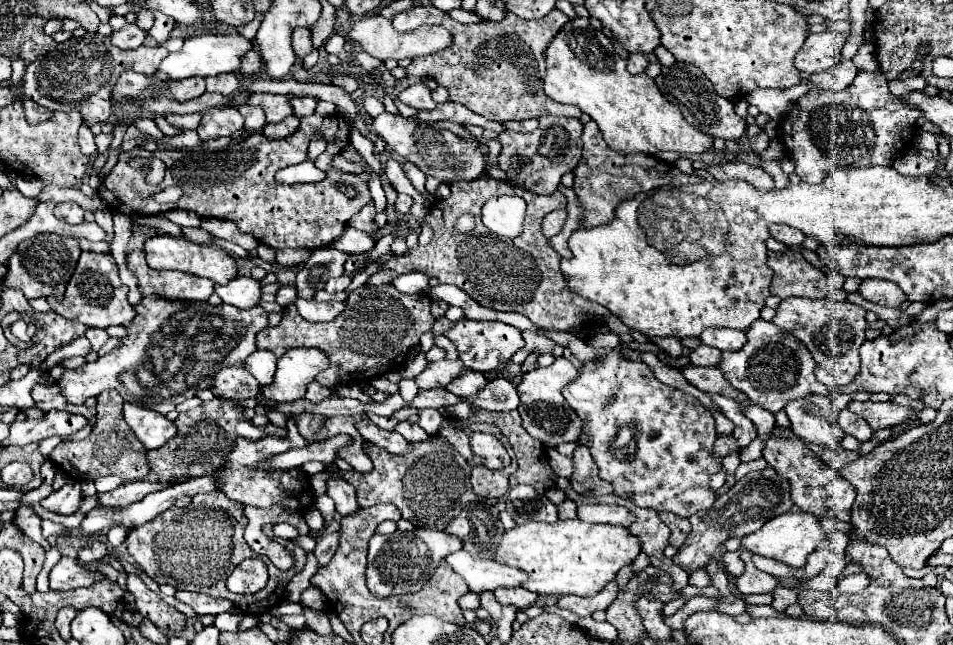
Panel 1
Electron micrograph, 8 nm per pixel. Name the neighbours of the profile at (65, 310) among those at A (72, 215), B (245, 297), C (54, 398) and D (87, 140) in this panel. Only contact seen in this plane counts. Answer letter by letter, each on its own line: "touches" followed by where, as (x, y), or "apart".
A: apart
B: apart
C: apart
D: apart

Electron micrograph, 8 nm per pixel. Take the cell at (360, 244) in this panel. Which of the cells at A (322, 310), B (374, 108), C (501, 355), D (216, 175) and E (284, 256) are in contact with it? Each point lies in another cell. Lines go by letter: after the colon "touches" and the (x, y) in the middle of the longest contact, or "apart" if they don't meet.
A: apart
B: apart
C: apart
D: touches (337, 237)
E: apart

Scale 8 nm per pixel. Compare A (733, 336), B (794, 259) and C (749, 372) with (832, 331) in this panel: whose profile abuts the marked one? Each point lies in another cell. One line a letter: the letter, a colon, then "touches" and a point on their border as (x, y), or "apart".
A: apart
B: touches (804, 296)
C: touches (805, 347)

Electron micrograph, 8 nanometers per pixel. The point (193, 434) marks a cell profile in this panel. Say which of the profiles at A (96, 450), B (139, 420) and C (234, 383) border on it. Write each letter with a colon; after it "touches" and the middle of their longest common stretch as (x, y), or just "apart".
A: touches (147, 461)
B: touches (167, 440)
C: touches (223, 398)

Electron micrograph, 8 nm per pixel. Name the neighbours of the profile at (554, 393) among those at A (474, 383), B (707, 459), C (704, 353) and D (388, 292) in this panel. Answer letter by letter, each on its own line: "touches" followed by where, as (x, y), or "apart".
A: apart
B: touches (572, 407)
C: apart
D: apart

